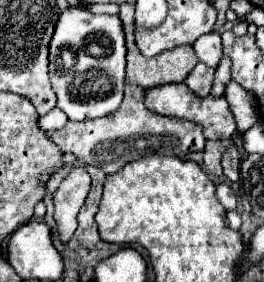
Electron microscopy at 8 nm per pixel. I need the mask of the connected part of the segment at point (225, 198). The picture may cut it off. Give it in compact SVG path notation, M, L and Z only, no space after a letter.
M218 184L216 186L218 190L216 190L216 196L218 196L218 200L220 200L220 204L226 208L226 210L234 210L236 208L236 196L234 196L234 192L232 192L232 188L228 186L228 184Z

